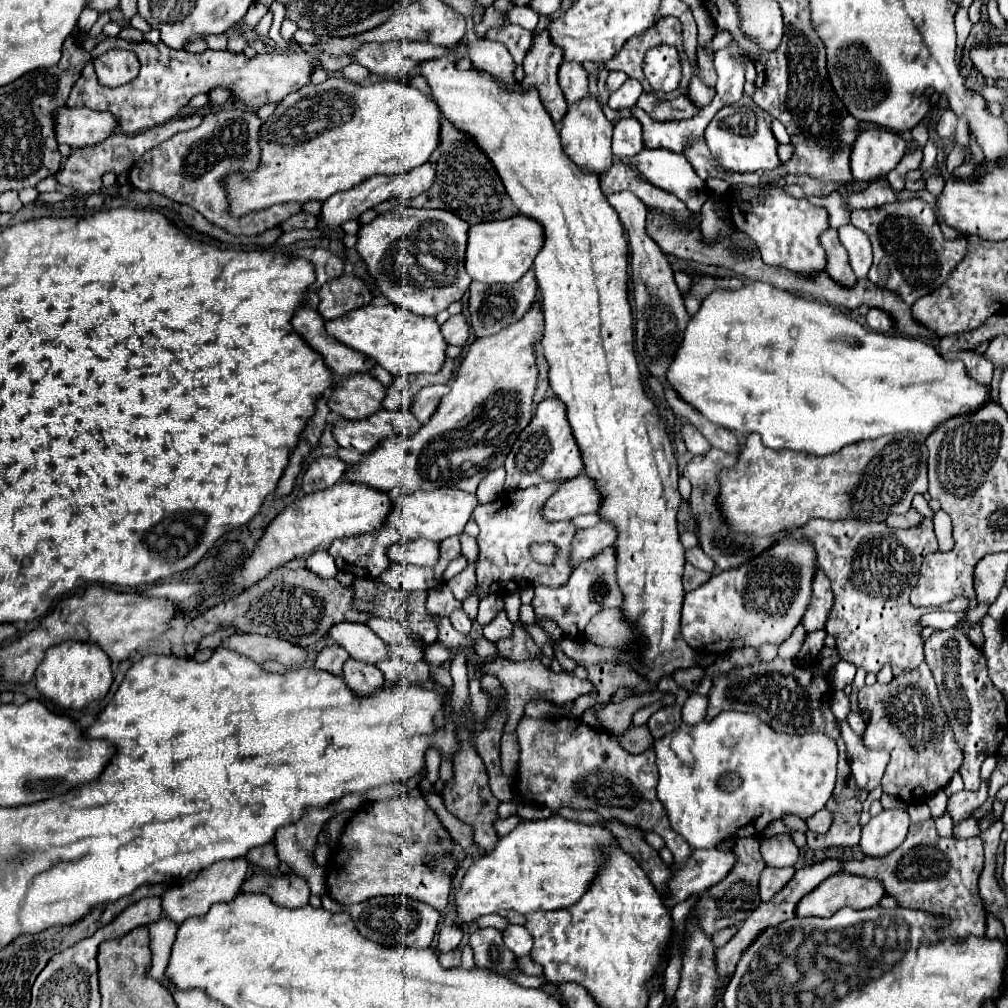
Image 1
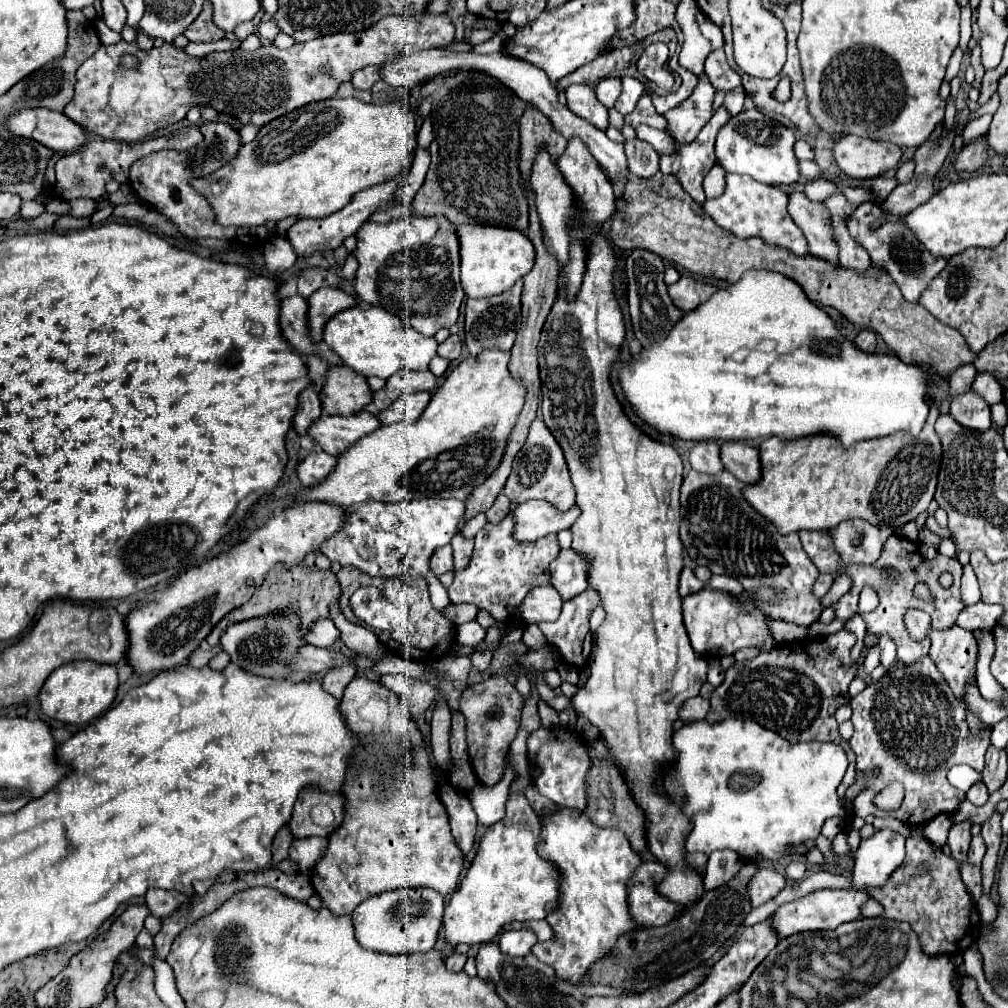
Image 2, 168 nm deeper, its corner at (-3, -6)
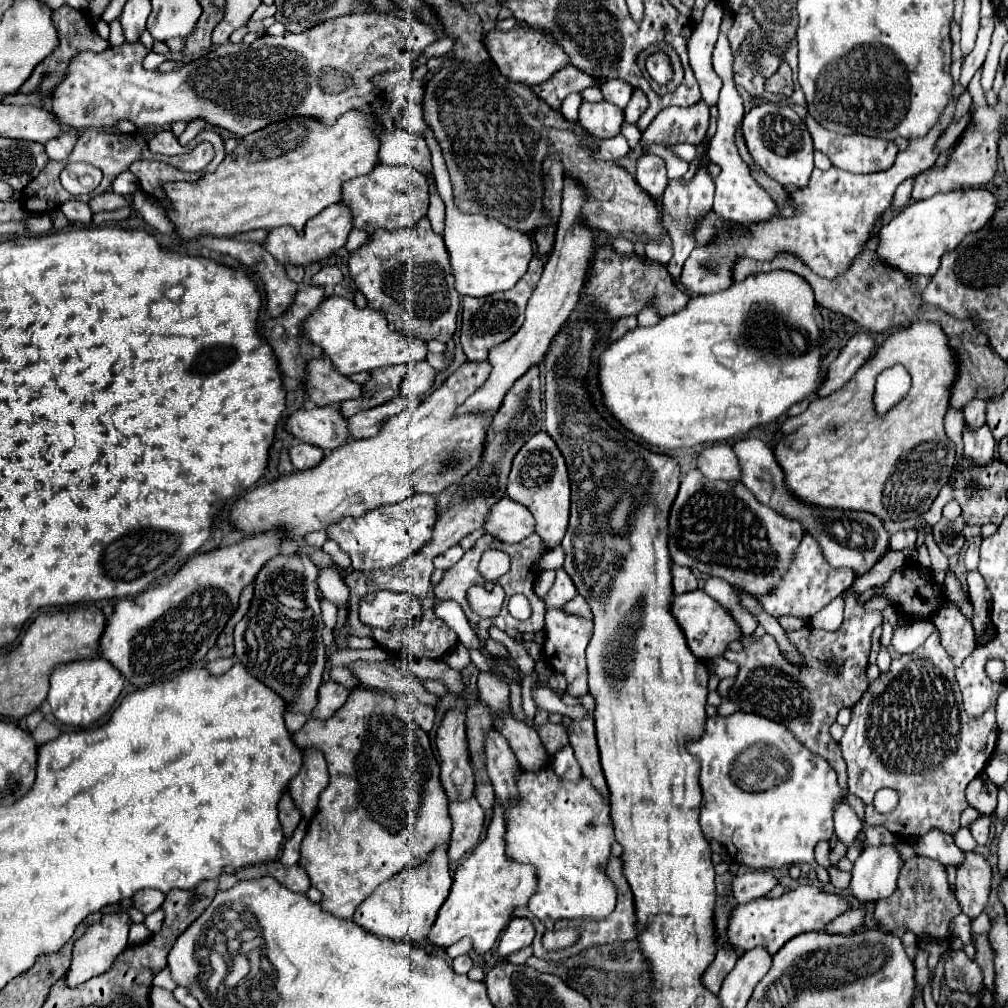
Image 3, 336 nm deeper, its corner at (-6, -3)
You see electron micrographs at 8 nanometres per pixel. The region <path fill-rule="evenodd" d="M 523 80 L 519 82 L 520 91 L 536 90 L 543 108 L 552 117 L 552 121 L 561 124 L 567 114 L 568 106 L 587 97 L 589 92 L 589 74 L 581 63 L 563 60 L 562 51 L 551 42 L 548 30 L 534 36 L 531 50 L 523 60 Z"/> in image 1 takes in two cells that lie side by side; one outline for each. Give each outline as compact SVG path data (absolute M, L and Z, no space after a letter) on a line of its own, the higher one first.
M548 30L534 36L531 50L523 60L523 80L520 91L536 90L543 108L552 121L561 124L567 114L568 103L558 83L558 71L563 63L562 51L551 42Z
M563 61L558 71L558 83L561 86L568 106L587 97L589 92L589 74L581 63Z

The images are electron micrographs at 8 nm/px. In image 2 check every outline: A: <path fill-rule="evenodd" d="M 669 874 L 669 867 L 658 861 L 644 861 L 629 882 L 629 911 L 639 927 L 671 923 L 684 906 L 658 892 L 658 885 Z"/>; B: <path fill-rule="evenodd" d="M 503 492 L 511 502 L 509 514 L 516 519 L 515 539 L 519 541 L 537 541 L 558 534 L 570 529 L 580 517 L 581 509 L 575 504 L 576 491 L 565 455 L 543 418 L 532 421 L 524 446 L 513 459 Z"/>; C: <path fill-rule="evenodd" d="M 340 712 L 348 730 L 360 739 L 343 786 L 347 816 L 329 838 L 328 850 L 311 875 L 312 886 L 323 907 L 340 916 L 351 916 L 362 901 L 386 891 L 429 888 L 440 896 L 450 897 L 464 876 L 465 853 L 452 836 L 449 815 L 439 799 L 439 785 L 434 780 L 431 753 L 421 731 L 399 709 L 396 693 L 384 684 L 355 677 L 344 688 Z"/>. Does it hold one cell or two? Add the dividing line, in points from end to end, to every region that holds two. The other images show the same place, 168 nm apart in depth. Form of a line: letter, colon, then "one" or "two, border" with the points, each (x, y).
A: one
B: two, border (511, 503), (542, 498), (562, 510), (575, 504)
C: one

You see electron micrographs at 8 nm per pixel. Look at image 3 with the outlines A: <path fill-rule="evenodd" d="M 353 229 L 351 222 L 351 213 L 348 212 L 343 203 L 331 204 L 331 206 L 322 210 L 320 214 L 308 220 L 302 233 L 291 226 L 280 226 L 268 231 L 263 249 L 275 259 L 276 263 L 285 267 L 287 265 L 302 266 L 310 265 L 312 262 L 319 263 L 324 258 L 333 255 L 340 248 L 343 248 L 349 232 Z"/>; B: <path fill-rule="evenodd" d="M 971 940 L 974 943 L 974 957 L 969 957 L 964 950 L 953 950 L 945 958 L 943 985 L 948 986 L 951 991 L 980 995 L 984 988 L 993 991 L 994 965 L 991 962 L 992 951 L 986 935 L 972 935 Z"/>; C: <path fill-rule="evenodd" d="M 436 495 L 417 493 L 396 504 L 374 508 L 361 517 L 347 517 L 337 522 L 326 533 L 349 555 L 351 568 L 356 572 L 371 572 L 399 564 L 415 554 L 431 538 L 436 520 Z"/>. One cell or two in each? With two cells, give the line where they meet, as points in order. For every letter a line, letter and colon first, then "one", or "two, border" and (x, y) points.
A: one
B: two, border (972, 957), (971, 959), (979, 967), (984, 987)
C: one

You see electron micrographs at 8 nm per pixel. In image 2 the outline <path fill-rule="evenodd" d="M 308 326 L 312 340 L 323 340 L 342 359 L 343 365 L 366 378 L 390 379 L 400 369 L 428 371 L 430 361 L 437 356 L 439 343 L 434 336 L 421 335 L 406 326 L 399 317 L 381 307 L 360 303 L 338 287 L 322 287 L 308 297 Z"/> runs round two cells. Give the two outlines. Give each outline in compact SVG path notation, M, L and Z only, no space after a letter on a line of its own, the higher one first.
M326 286L314 291L308 297L308 326L312 340L323 340L324 326L331 317L345 309L356 308L358 303L357 297L352 297L338 287Z
M358 303L357 307L336 313L326 323L323 341L342 359L343 365L366 378L371 376L390 379L400 369L404 371L428 371L430 361L437 356L439 343L434 336L421 335L413 327L406 326L399 317L381 307Z

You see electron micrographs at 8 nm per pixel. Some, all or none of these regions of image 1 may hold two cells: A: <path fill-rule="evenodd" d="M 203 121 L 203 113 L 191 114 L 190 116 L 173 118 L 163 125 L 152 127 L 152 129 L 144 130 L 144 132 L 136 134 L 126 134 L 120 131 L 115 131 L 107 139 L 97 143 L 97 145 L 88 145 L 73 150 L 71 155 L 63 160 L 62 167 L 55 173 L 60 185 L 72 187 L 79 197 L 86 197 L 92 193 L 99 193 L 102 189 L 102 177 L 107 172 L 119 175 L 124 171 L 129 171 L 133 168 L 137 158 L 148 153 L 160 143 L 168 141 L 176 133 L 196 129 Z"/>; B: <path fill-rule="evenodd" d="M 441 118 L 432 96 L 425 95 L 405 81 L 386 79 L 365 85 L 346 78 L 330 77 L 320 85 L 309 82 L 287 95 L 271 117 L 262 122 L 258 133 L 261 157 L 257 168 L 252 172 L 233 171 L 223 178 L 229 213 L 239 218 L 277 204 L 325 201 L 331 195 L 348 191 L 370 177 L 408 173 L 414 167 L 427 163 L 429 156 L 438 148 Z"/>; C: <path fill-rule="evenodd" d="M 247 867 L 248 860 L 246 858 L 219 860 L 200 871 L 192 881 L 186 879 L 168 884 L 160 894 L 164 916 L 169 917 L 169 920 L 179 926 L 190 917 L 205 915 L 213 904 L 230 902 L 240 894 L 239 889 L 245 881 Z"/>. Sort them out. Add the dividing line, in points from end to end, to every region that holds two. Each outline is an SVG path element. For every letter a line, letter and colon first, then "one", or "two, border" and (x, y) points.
A: one
B: one
C: one

